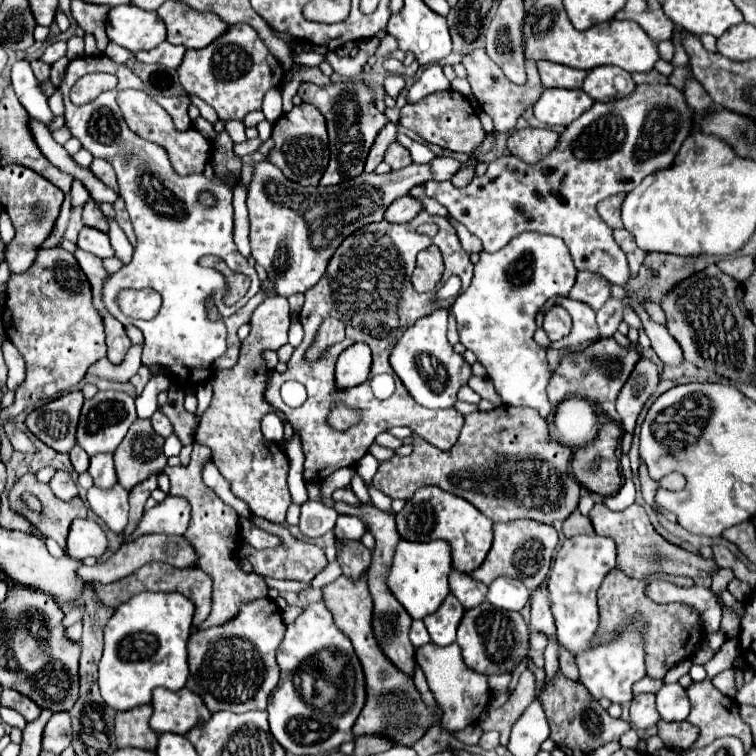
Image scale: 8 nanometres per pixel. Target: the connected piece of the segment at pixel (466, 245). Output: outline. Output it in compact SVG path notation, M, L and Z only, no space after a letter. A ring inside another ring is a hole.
M452 218L450 222L454 224L456 234L458 234L460 242L462 242L462 248L464 248L468 254L478 254L478 252L482 252L482 242L480 242L474 234L470 234L470 232L468 232L460 222L456 222L454 218Z

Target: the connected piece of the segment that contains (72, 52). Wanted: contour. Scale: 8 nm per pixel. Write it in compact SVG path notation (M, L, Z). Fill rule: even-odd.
M70 38L68 40L68 60L74 60L74 58L80 58L82 54L84 54L84 40L82 38ZM70 40L72 40L72 44L70 44Z

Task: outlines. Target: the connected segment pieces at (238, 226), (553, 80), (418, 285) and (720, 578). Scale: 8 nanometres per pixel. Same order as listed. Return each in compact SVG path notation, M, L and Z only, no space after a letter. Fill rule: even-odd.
M238 182L234 188L234 242L246 258L250 256L248 234L250 234L250 222L248 222L248 208L246 208L246 186Z
M546 60L538 62L538 72L546 88L580 88L586 76L584 70L576 70L576 68L546 62Z
M428 246L418 254L418 264L412 274L412 286L416 292L434 292L436 284L442 280L444 262L438 246Z
M718 568L712 572L712 592L720 594L728 586L728 582L734 578L734 572L730 568Z

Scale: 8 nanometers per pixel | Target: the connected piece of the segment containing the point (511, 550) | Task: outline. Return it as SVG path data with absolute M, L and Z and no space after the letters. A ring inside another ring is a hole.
M532 520L494 524L494 544L482 566L472 572L472 578L490 584L498 576L510 576L510 578L520 578L520 582L524 582L526 588L534 590L548 576L556 544L558 544L558 532L554 530L552 524L542 524Z

